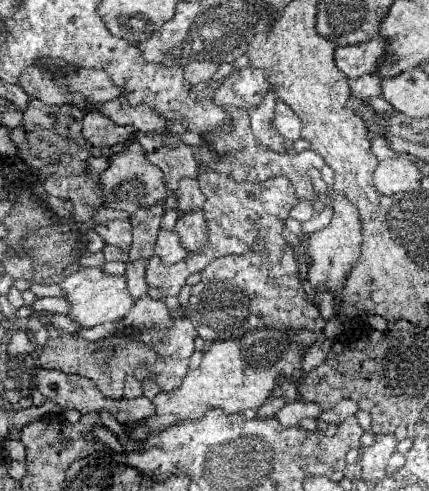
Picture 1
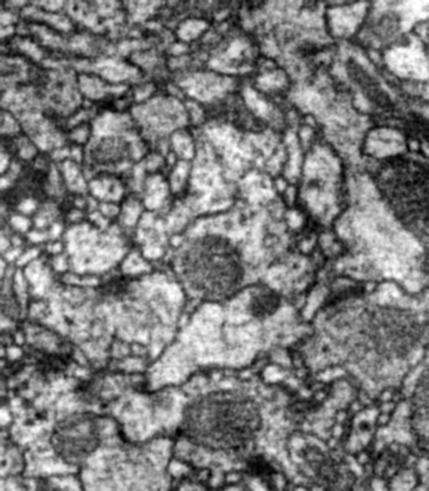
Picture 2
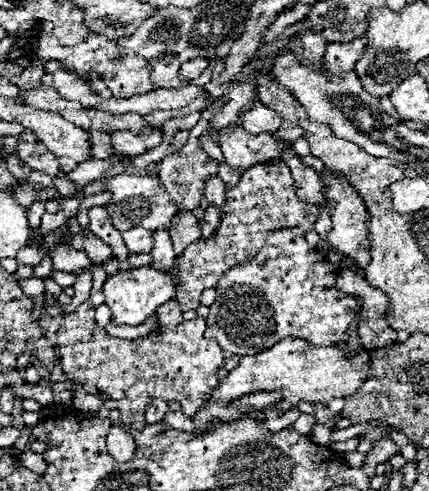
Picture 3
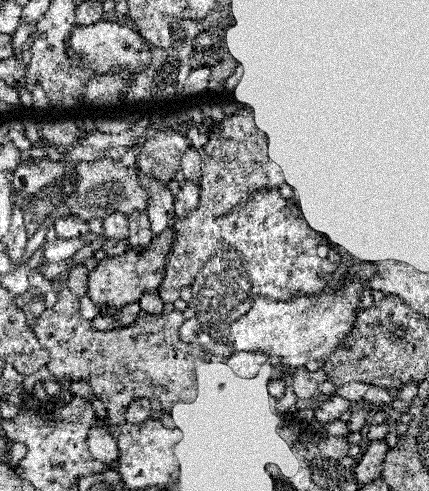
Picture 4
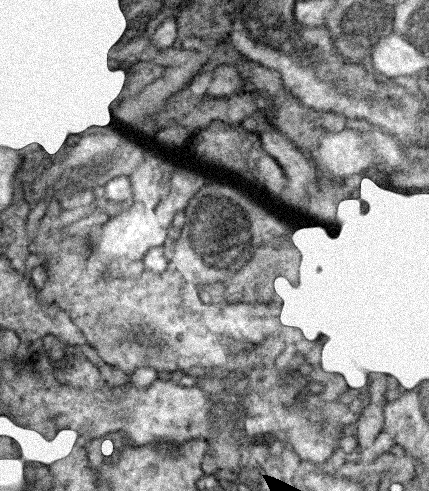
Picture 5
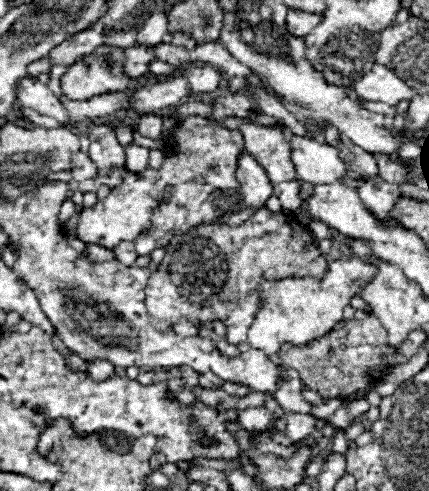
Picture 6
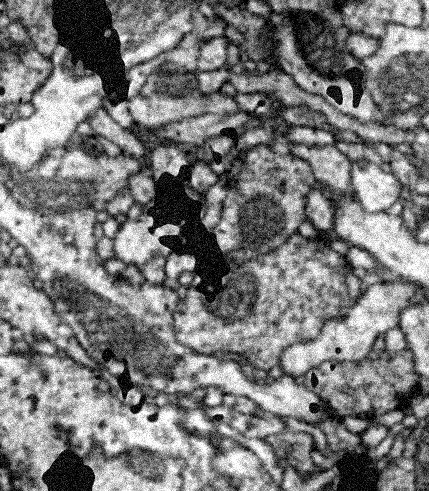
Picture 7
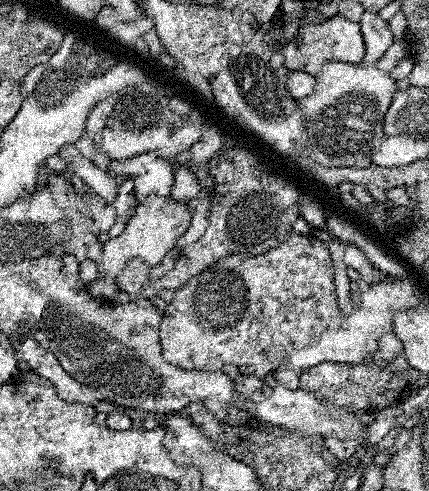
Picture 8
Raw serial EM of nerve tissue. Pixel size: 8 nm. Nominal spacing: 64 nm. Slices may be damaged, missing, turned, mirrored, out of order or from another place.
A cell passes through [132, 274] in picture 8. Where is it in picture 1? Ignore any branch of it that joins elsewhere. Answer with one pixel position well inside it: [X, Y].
[147, 312]

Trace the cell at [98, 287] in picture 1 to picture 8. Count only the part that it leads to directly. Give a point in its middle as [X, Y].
[154, 228]

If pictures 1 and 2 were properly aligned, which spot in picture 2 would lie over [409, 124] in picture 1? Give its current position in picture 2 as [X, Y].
[401, 86]

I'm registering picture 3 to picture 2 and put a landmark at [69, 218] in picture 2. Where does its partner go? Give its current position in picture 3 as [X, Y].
[102, 272]

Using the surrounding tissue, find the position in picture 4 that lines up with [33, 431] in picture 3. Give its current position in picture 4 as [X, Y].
[14, 431]

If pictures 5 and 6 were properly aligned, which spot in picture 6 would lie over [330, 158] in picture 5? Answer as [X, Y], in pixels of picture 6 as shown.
[310, 163]

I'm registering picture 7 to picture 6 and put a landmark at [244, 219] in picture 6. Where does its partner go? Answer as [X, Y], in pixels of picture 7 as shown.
[275, 243]

